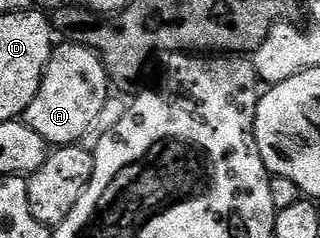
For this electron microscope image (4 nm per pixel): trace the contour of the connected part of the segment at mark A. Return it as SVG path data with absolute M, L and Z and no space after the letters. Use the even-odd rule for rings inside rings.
M64 43L53 46L38 93L25 109L23 122L49 145L76 145L94 125L110 96L110 80L99 54L91 46Z

